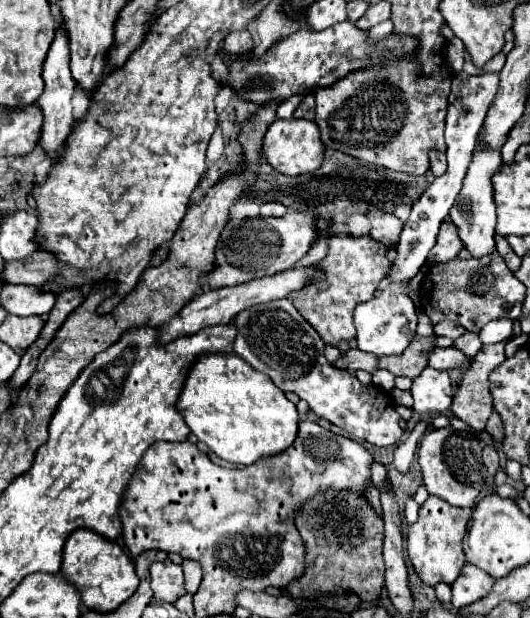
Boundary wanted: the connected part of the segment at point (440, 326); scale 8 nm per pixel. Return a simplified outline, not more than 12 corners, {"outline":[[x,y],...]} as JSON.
{"outline":[[438,322],[436,336],[460,338],[466,330],[454,322]]}

